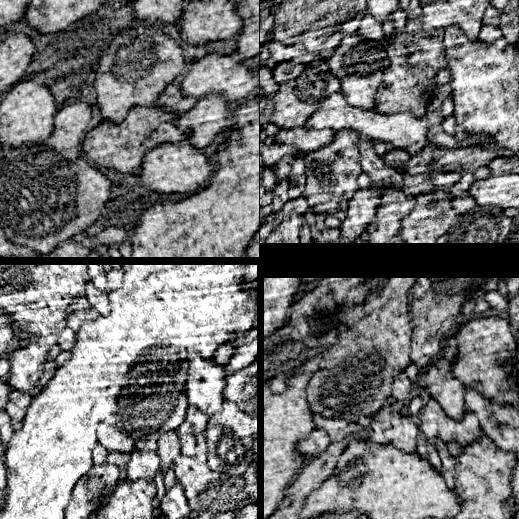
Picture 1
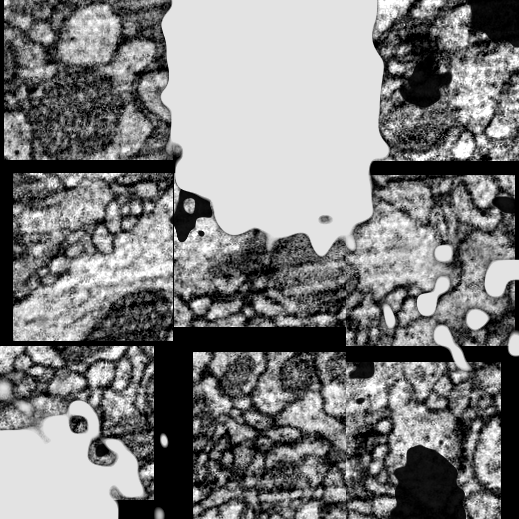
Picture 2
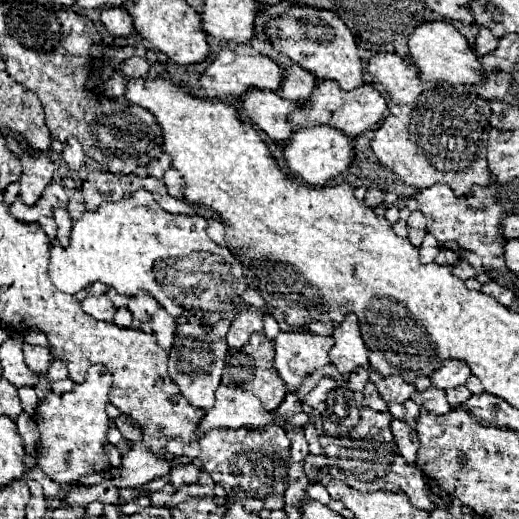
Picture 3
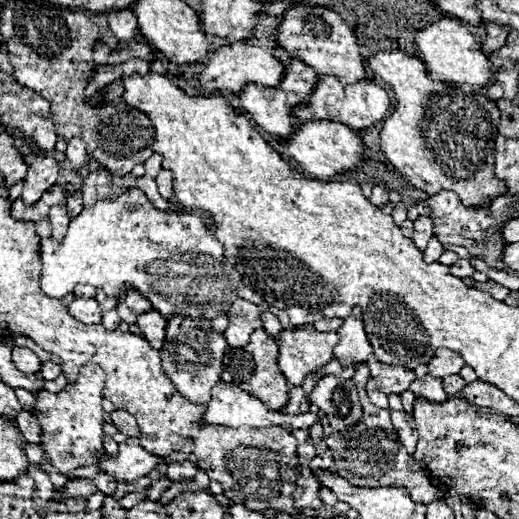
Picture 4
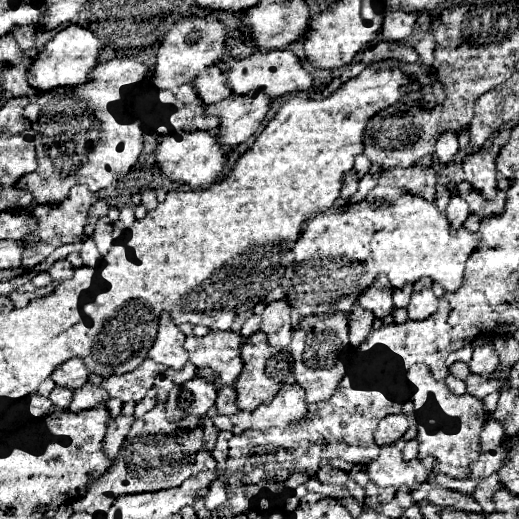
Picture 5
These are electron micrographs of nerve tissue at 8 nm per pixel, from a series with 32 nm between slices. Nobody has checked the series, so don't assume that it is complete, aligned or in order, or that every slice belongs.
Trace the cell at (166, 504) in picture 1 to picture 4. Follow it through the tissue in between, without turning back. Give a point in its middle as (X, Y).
(403, 422)

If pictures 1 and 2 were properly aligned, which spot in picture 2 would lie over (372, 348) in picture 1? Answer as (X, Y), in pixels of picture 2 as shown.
(453, 103)

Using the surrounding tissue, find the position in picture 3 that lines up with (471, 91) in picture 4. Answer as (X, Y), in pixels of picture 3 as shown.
(464, 91)

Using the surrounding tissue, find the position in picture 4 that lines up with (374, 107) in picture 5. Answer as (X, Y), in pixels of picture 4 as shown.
(143, 108)

